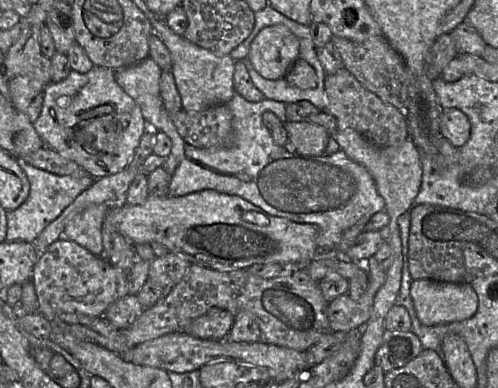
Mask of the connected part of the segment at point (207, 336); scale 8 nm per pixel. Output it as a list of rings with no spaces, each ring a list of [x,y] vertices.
[[[214,307],[194,319],[185,334],[203,340],[225,340],[234,322],[235,317],[229,311]]]

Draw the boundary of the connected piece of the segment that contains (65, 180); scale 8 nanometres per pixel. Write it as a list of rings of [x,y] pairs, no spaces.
[[[20,162],[20,166],[30,183],[30,194],[17,209],[7,211],[6,240],[33,243],[40,233],[57,219],[83,191],[92,186],[96,179],[59,176],[22,162]]]

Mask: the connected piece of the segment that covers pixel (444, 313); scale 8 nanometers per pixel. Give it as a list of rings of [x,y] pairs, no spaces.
[[[414,280],[410,293],[417,317],[426,326],[466,320],[478,309],[478,296],[466,283]]]

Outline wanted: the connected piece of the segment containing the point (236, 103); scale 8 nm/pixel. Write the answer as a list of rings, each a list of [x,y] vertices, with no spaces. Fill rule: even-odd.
[[[271,5],[254,13],[254,27],[246,39],[257,36],[260,30],[268,26],[279,24],[286,26],[299,40],[299,58],[314,68],[317,86],[314,89],[301,90],[290,85],[284,78],[265,79],[255,71],[248,58],[242,60],[253,84],[262,92],[265,99],[260,102],[249,102],[240,94],[234,93],[227,104],[232,113],[232,146],[200,149],[186,144],[184,158],[170,177],[169,196],[183,197],[202,190],[239,196],[272,216],[315,225],[318,228],[316,239],[318,250],[345,257],[346,251],[364,231],[371,217],[385,209],[385,201],[378,193],[369,172],[348,158],[333,136],[330,136],[323,156],[303,156],[297,152],[289,152],[274,142],[270,130],[262,121],[263,113],[270,111],[282,123],[286,123],[286,104],[298,101],[308,101],[320,111],[325,111],[326,73],[316,55],[310,26],[289,19]]]

